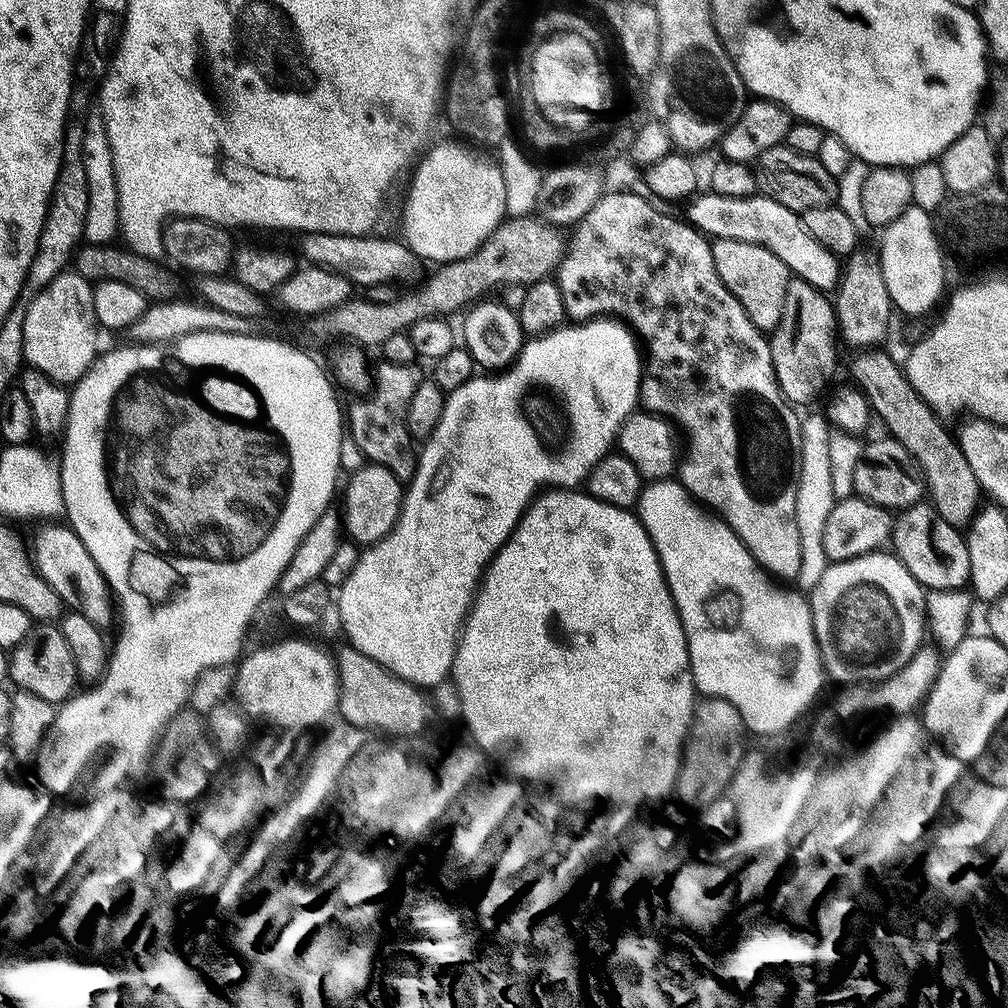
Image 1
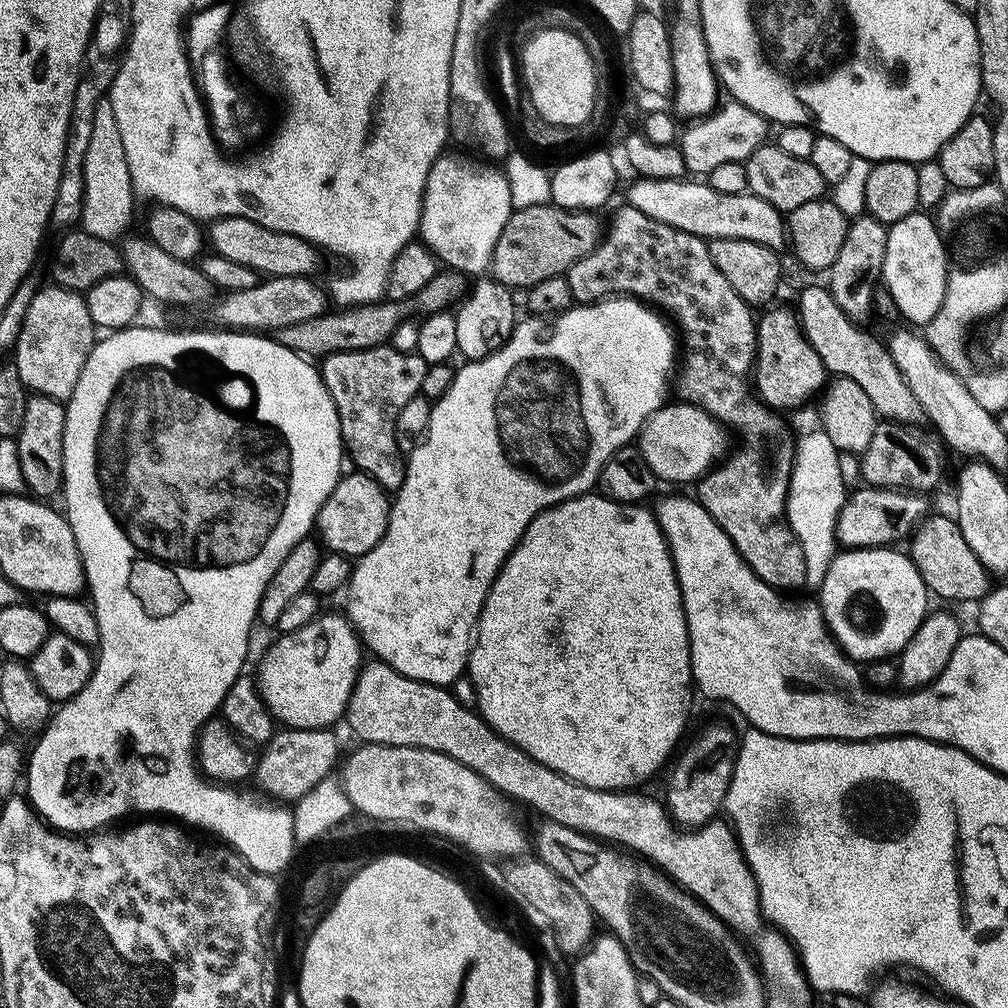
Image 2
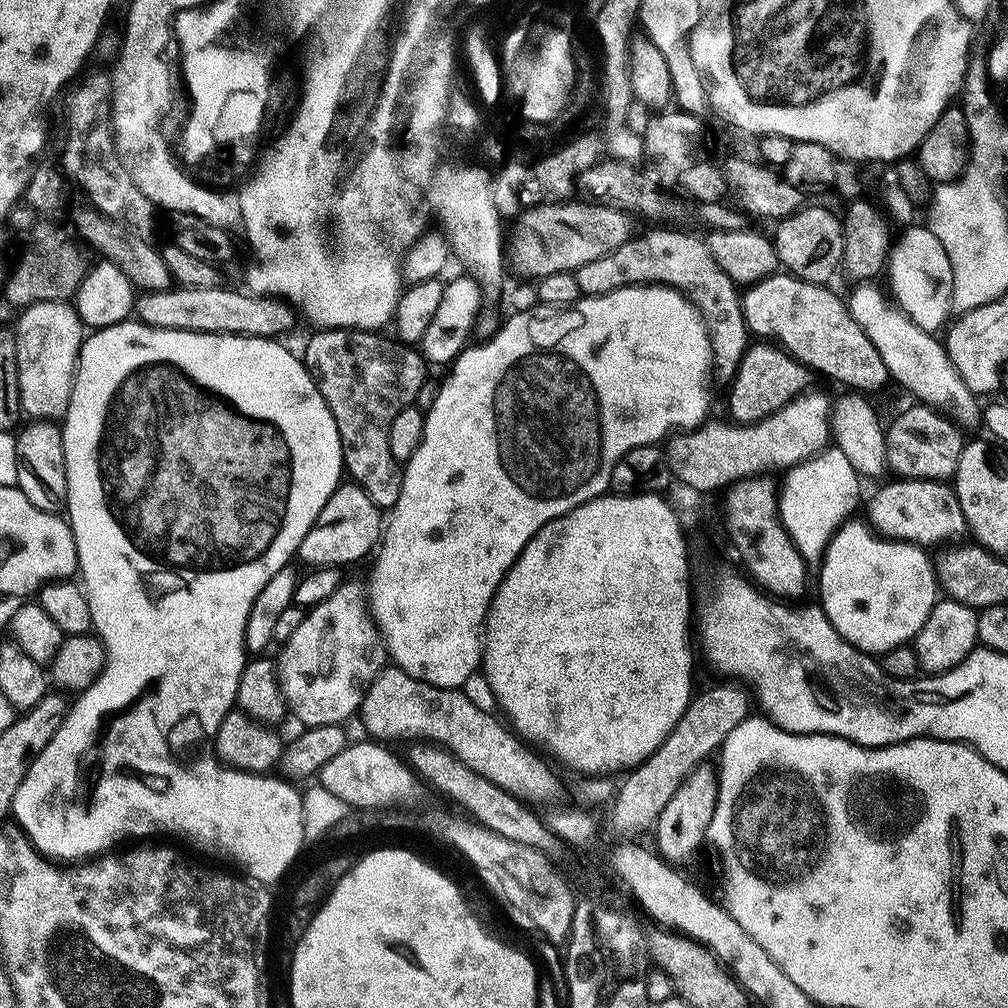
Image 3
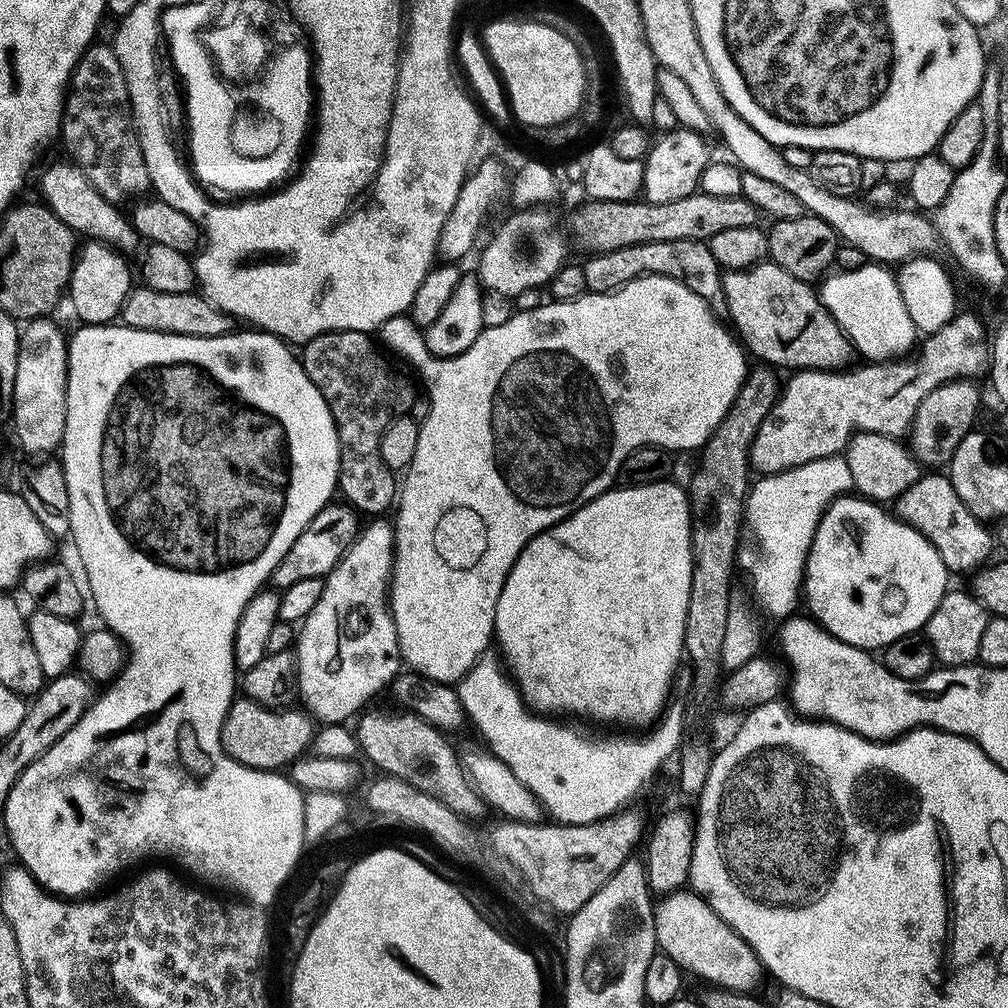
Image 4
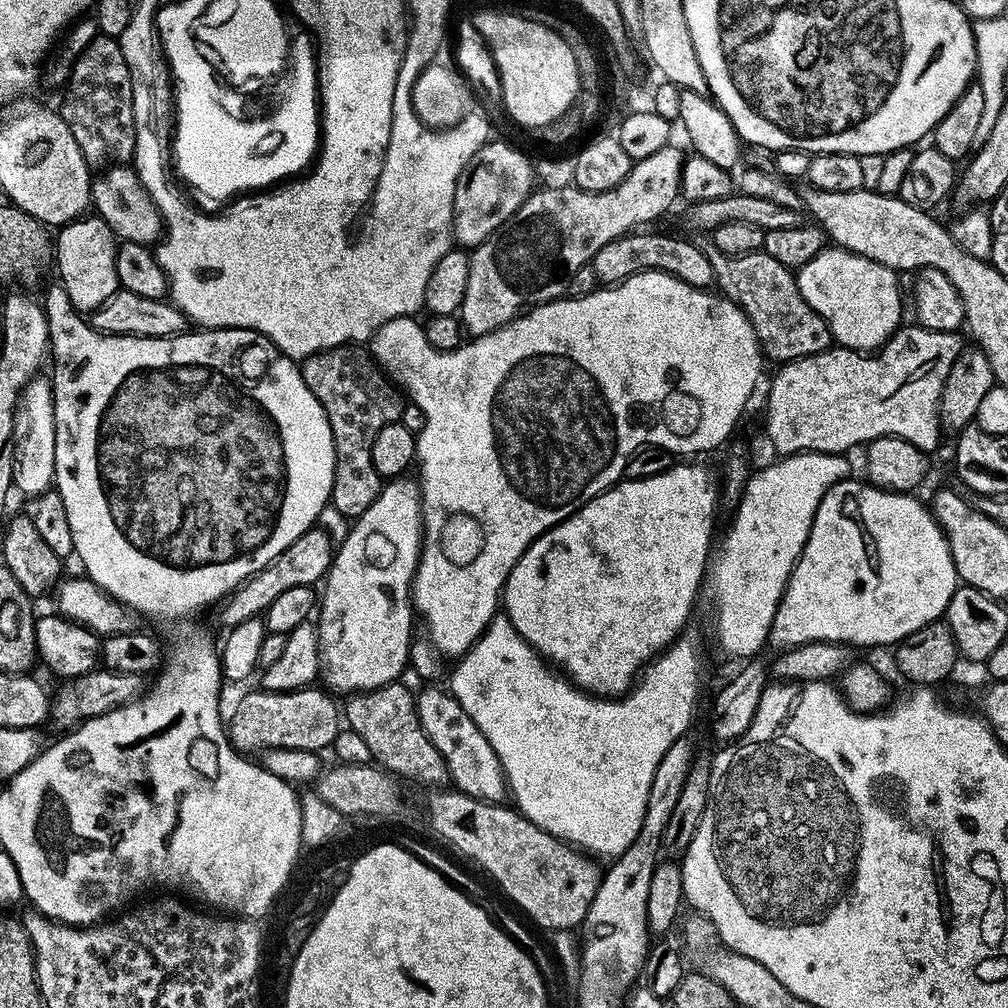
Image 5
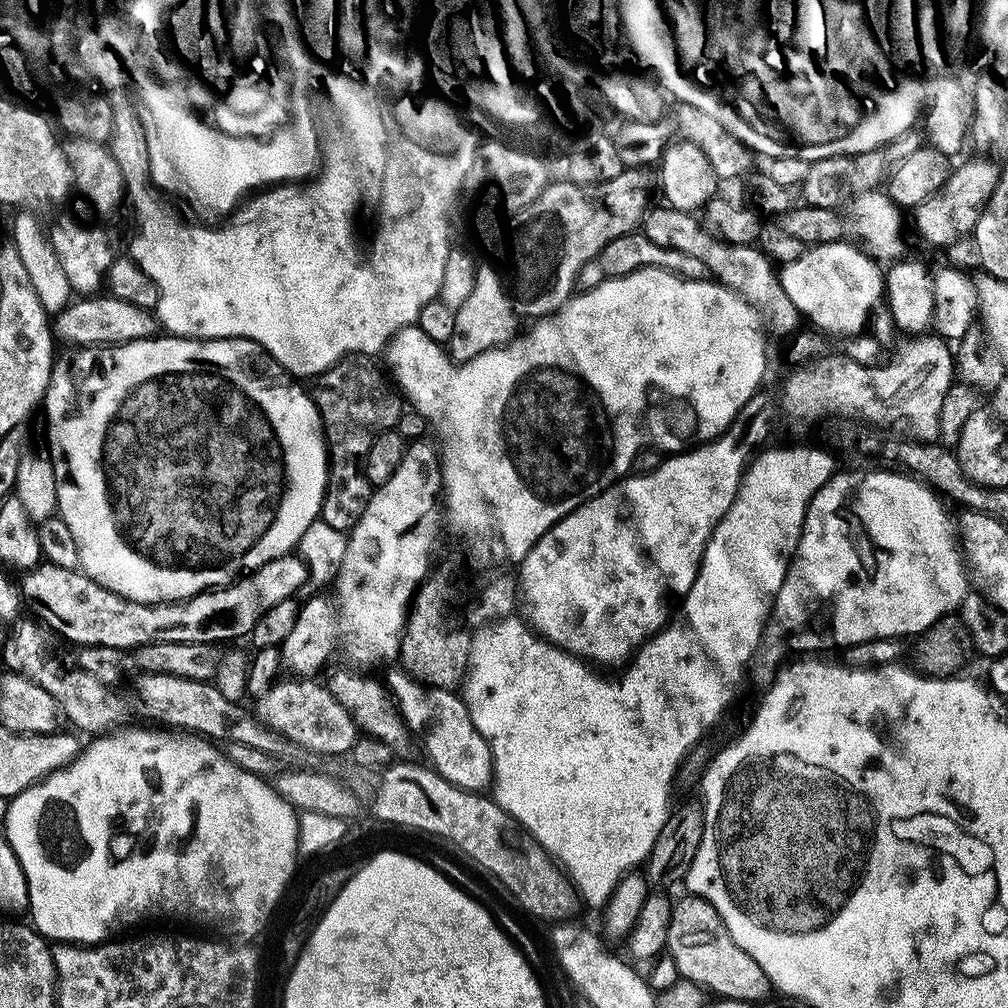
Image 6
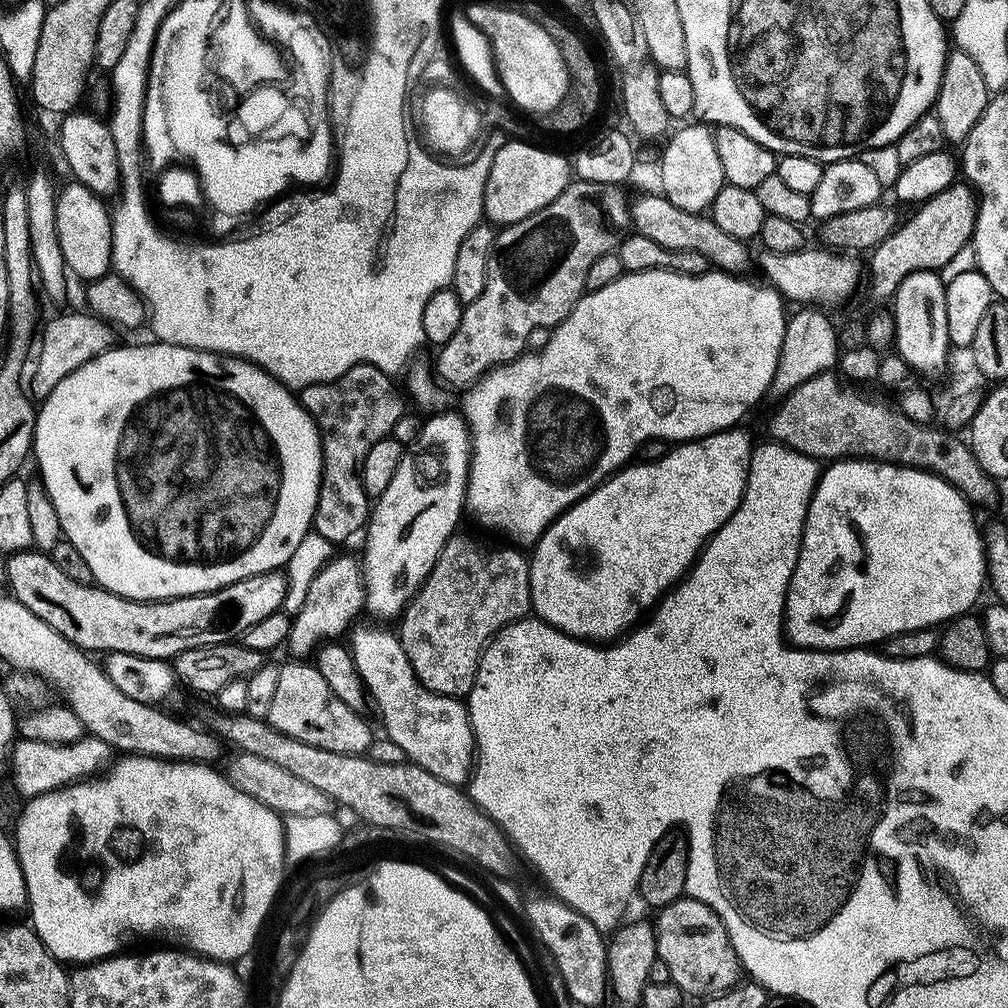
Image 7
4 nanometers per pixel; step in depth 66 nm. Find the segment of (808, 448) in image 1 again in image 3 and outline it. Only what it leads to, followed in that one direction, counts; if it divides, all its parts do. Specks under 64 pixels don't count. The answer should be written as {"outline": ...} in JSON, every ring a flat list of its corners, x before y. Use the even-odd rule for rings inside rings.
{"outline":[[829,446,817,456,811,456,804,464,791,469,782,480,780,492,780,520,788,531,796,548,804,559,812,562,825,551,826,545,836,535,840,525,860,504,862,477,850,464,842,450]]}

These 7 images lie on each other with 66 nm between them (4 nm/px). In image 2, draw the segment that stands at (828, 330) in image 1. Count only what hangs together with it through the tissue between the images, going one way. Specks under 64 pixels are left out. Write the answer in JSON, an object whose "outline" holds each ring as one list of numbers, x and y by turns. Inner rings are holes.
{"outline":[[795,311,772,312,765,320,759,321,754,392,769,408,784,410,787,404,804,404,811,396,819,397,829,380,828,368,804,337,799,315]]}

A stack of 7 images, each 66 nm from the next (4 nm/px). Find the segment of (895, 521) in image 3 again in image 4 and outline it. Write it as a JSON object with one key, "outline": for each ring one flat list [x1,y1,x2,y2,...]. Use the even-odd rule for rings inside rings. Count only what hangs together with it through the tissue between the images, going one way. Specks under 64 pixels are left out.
{"outline":[[924,474,916,485,906,490,899,500,895,501,895,515,912,528,917,528,936,547,942,562,946,562,949,573,975,573,993,559,993,533,989,525,978,519,966,506,966,502,958,498,958,490,954,490,951,479,947,475,940,475,944,474]]}

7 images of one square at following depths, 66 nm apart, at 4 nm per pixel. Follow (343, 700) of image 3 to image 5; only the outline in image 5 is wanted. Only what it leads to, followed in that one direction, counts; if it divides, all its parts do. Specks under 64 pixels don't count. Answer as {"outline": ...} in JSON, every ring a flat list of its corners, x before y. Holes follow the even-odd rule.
{"outline":[[412,478,391,481,378,502,355,521,353,528,356,529,335,553,318,608,322,684,329,693,341,692,344,698,395,684,404,671,409,671,414,643,412,581,420,569,420,551,424,548,424,506,419,483]]}

